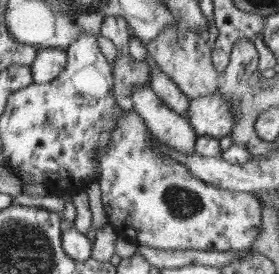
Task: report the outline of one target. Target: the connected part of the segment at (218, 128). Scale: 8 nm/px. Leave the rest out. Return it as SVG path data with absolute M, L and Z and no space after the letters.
M216 90L210 96L191 99L187 123L198 137L206 135L221 139L231 134L236 115L227 96L221 90Z

